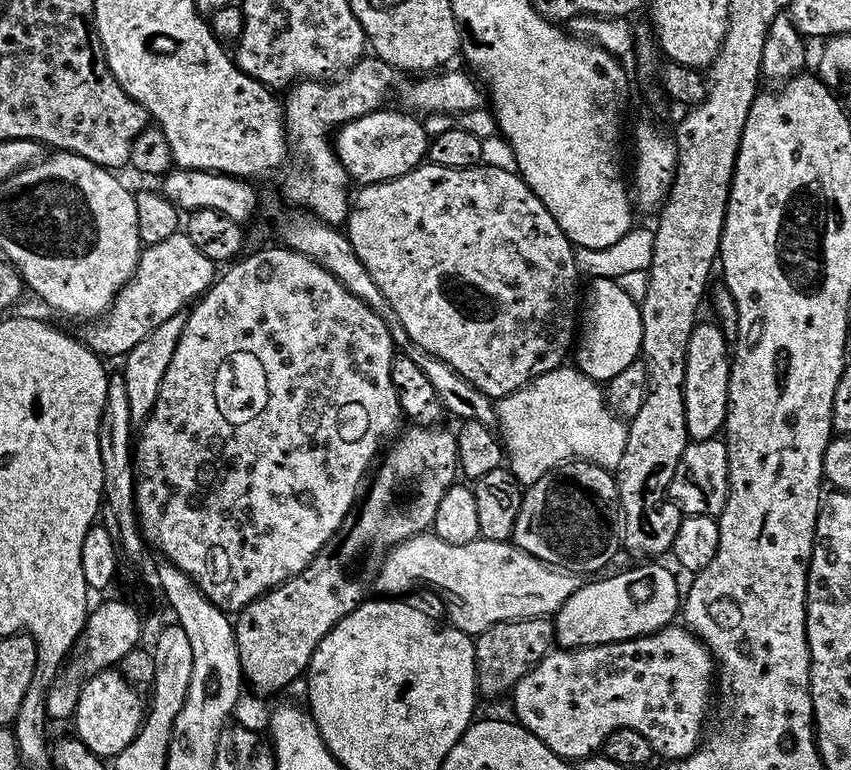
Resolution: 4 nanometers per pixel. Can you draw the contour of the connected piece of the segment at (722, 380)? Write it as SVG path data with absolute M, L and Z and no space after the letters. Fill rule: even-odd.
M697 323L687 347L684 389L684 428L691 439L715 439L718 421L725 423L730 412L729 378L730 368L723 364L728 344L723 330L716 324Z

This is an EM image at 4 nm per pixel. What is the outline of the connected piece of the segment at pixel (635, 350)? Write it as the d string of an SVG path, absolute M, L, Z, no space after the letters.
M591 279L584 298L584 329L580 332L580 345L576 348L576 360L579 371L589 380L603 380L609 382L624 372L631 372L636 368L636 359L641 359L644 351L644 318L643 309L639 303L630 296L629 292L622 287L617 280Z

